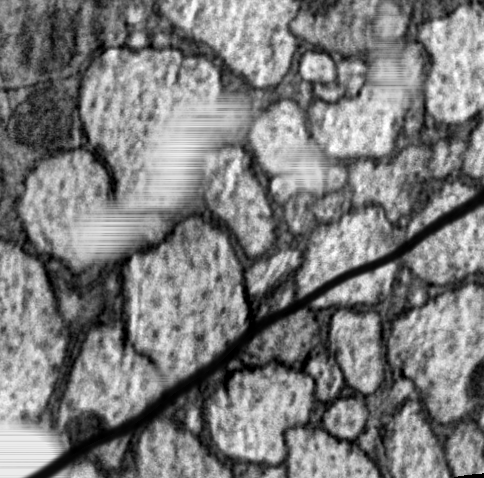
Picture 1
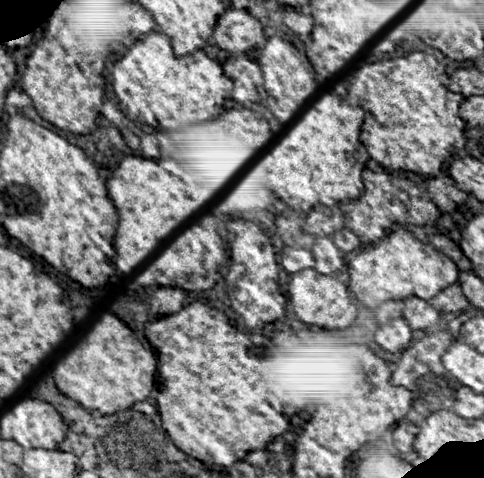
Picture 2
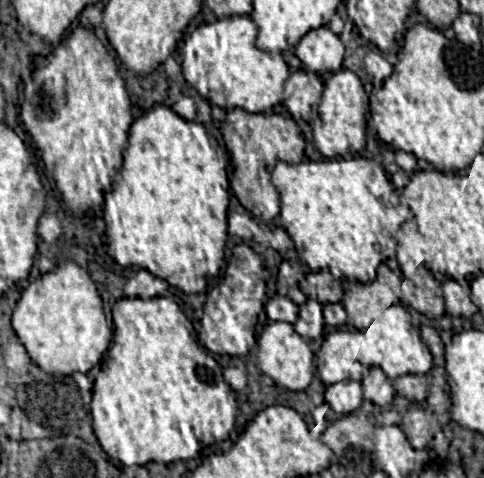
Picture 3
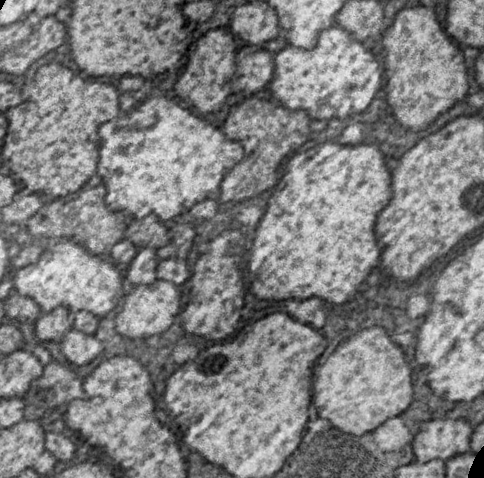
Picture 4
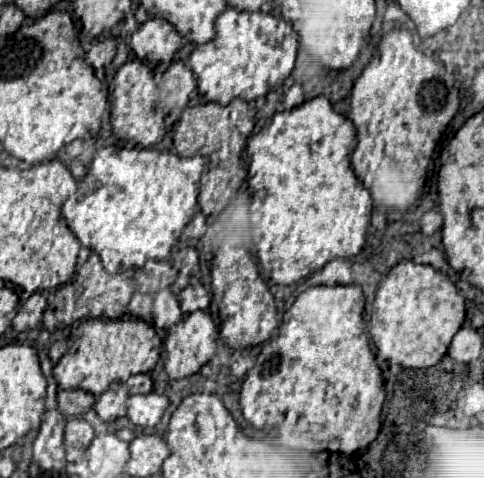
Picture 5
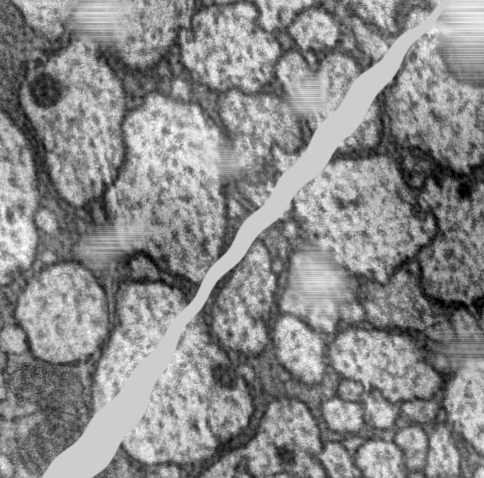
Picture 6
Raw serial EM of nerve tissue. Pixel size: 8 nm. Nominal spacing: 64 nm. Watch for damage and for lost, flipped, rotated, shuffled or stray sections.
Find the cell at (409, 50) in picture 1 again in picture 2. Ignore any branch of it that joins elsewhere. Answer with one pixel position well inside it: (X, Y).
(479, 294)

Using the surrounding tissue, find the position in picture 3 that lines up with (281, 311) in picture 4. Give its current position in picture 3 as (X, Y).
(168, 296)

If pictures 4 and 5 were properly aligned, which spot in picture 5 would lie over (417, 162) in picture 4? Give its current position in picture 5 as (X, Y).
(364, 91)

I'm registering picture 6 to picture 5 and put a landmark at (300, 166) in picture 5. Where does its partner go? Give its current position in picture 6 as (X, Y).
(171, 155)

